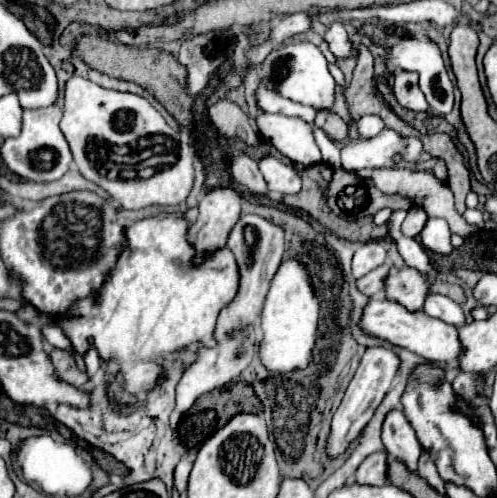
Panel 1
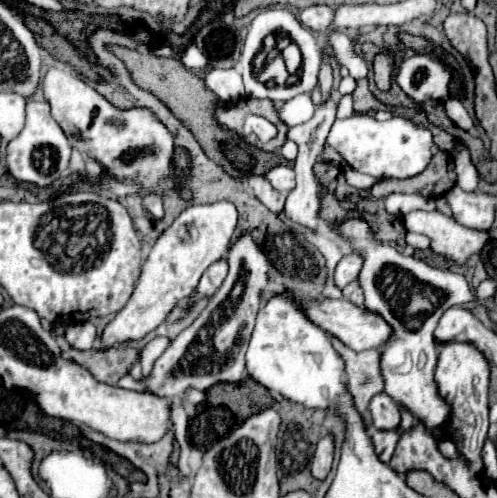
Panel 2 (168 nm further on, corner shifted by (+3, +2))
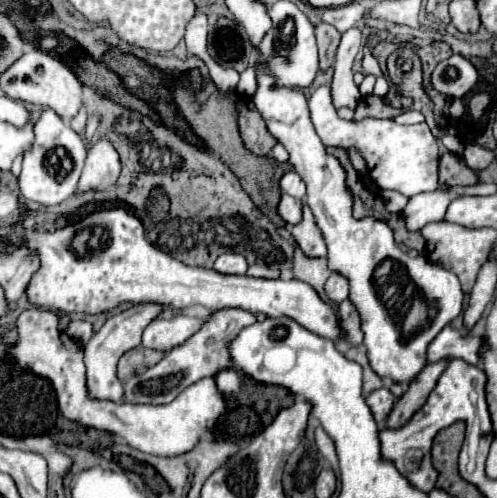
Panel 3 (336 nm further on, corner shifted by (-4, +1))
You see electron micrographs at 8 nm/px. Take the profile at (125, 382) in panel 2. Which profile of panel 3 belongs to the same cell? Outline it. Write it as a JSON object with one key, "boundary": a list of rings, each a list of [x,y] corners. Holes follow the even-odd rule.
{"boundary":[[[139,303],[119,315],[109,317],[107,323],[91,337],[91,341],[85,345],[85,365],[87,365],[87,387],[93,399],[111,399],[111,401],[123,399],[123,383],[115,375],[117,361],[129,349],[135,349],[141,345],[141,335],[145,327],[153,319],[157,319],[163,311],[165,307],[161,303]]]}

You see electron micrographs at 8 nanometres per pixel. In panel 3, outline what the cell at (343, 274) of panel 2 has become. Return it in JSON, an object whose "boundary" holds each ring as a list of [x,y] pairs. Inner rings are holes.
{"boundary":[[[331,273],[325,283],[325,291],[333,303],[341,303],[349,297],[349,281],[341,273]]]}

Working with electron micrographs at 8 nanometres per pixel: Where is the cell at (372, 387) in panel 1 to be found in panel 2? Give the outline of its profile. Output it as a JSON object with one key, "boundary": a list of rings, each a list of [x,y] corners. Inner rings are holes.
{"boundary":[[[326,434],[320,438],[318,450],[312,460],[312,476],[316,480],[324,480],[328,476],[328,472],[332,468],[332,458],[334,458],[334,442],[332,442],[332,436]]]}

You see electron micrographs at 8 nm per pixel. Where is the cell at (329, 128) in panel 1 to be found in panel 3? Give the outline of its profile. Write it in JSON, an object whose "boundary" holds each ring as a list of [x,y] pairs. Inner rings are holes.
{"boundary":[[[319,23],[315,33],[317,33],[317,45],[319,45],[321,71],[327,71],[329,67],[333,67],[335,53],[337,53],[337,47],[341,43],[341,35],[335,31],[335,27],[331,27],[327,23]]]}

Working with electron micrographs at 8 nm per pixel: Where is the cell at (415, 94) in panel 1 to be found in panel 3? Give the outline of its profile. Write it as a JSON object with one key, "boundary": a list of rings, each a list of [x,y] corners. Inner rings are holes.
{"boundary":[[[451,55],[449,59],[437,63],[431,73],[429,85],[443,95],[463,97],[467,91],[473,89],[477,79],[477,69],[463,55]]]}

